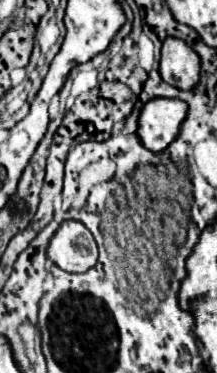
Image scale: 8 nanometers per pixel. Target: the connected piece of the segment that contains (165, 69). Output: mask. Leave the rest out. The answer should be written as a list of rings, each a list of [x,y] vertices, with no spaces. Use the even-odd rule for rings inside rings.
[[[167,38],[161,48],[159,72],[167,84],[179,90],[191,90],[199,82],[201,58],[191,46],[187,46],[187,42],[179,38]]]

